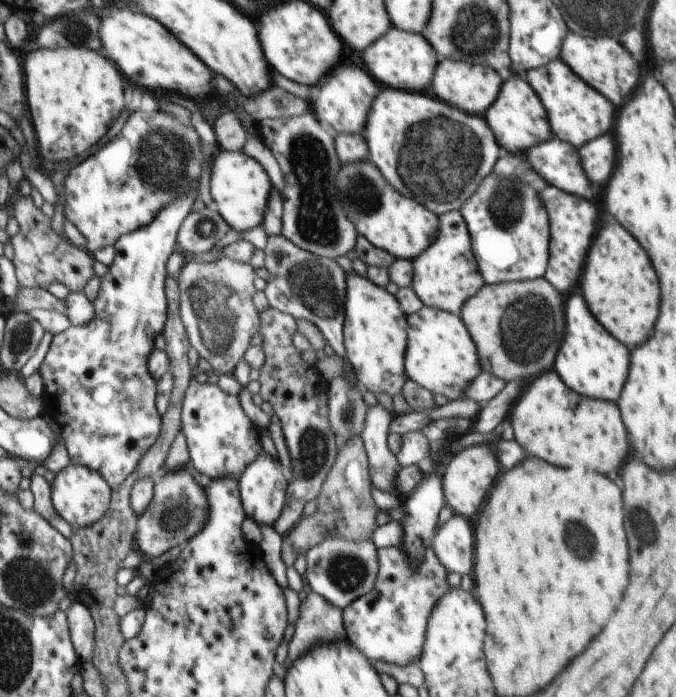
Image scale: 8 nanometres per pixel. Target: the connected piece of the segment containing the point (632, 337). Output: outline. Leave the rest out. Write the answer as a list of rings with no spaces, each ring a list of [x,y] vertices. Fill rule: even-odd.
[[[608,224],[604,226],[594,242],[590,245],[588,251],[588,260],[586,260],[586,268],[580,279],[580,292],[585,298],[586,304],[594,318],[608,332],[616,337],[616,340],[625,344],[629,350],[634,350],[638,346],[643,345],[652,330],[655,330],[654,320],[659,320],[660,314],[660,292],[658,292],[658,278],[656,272],[646,256],[646,252],[640,248],[640,244],[618,224]]]

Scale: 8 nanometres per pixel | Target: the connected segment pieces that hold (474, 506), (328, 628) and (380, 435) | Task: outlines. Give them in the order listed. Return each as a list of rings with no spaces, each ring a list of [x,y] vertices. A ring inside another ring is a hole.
[[[492,444],[470,446],[462,452],[458,452],[444,470],[443,494],[445,503],[450,506],[453,514],[470,520],[480,510],[486,494],[490,492],[494,480],[500,476],[500,473],[500,461]]]
[[[310,590],[308,597],[300,604],[300,616],[296,622],[294,637],[288,644],[287,662],[277,667],[277,674],[283,680],[288,669],[303,653],[324,641],[348,639],[343,628],[341,610],[330,605],[322,596]]]
[[[379,403],[368,407],[361,438],[367,453],[371,483],[382,491],[396,494],[395,479],[402,467],[387,446],[393,418],[394,412]]]

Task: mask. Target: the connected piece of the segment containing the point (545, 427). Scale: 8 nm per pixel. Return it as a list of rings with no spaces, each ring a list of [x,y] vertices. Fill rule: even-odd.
[[[554,370],[542,373],[524,392],[524,398],[515,400],[510,408],[508,419],[514,427],[514,441],[525,450],[527,456],[538,456],[550,462],[552,466],[564,468],[576,480],[578,478],[586,480],[594,474],[602,474],[608,478],[608,472],[618,470],[618,466],[628,456],[626,428],[620,420],[617,402],[588,398],[570,390]]]

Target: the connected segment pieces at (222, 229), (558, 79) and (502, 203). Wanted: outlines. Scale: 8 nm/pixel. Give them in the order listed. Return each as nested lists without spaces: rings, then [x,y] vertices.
[[[205,207],[199,212],[188,214],[178,234],[178,248],[202,254],[210,251],[216,244],[233,230],[220,216],[216,207]]]
[[[559,57],[546,66],[528,70],[524,79],[544,104],[554,138],[568,142],[579,149],[592,138],[606,134],[612,128],[612,118],[614,118],[612,102],[592,86],[588,86],[588,83],[584,82],[572,68],[568,68]]]
[[[492,172],[480,181],[476,192],[459,211],[469,230],[472,252],[478,262],[477,268],[484,283],[528,281],[546,274],[550,260],[550,222],[548,222],[548,210],[544,208],[544,202],[540,200],[540,191],[534,190],[530,184],[524,184],[518,178],[496,176]]]

